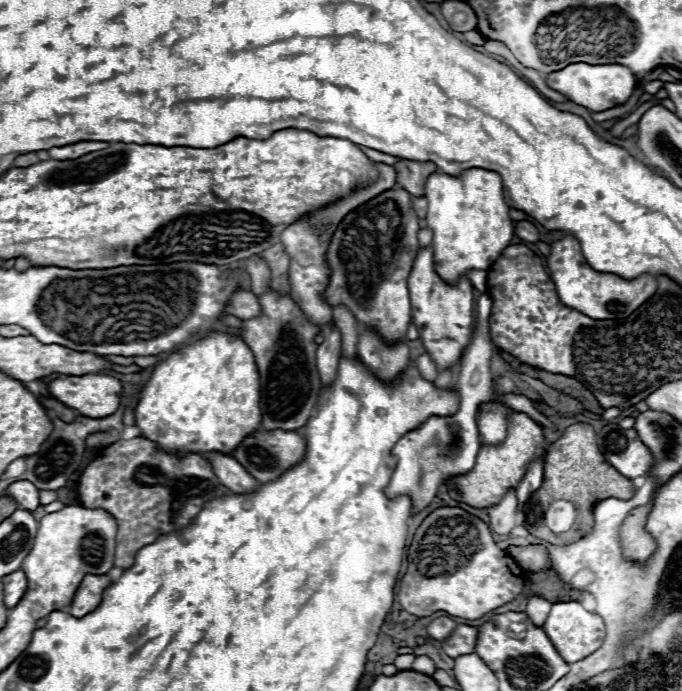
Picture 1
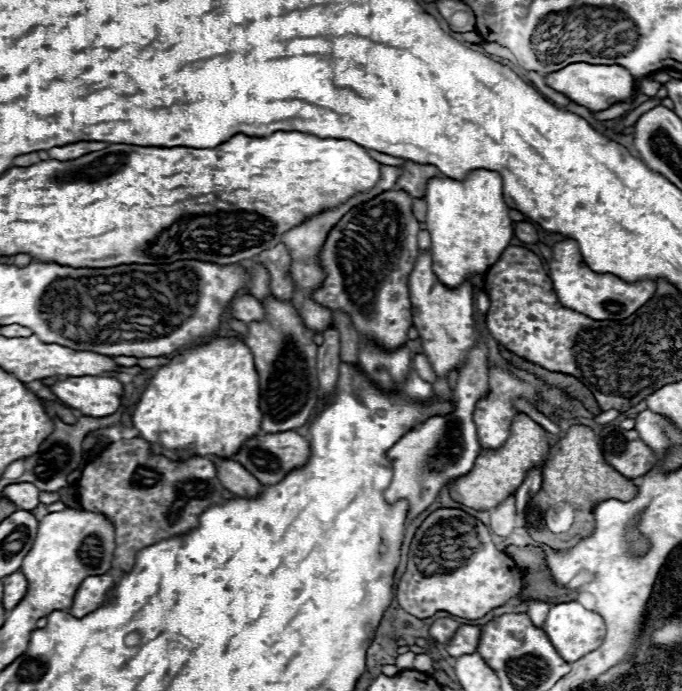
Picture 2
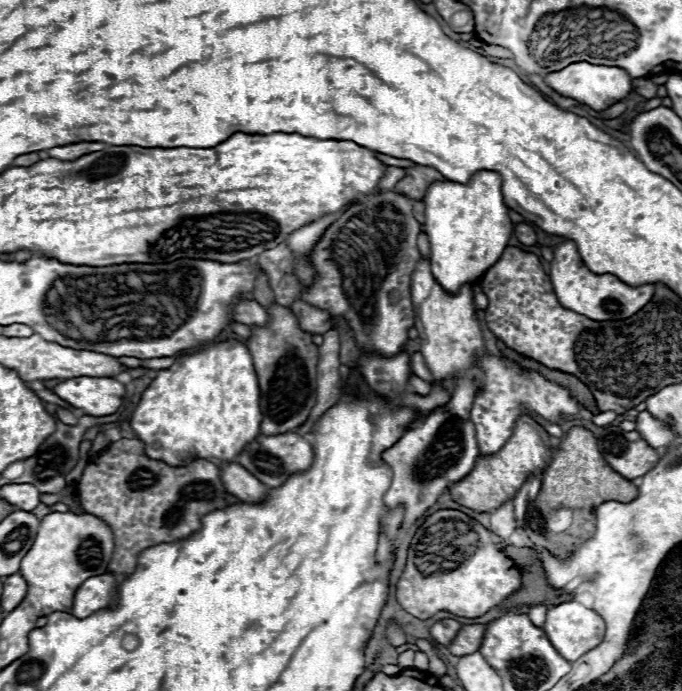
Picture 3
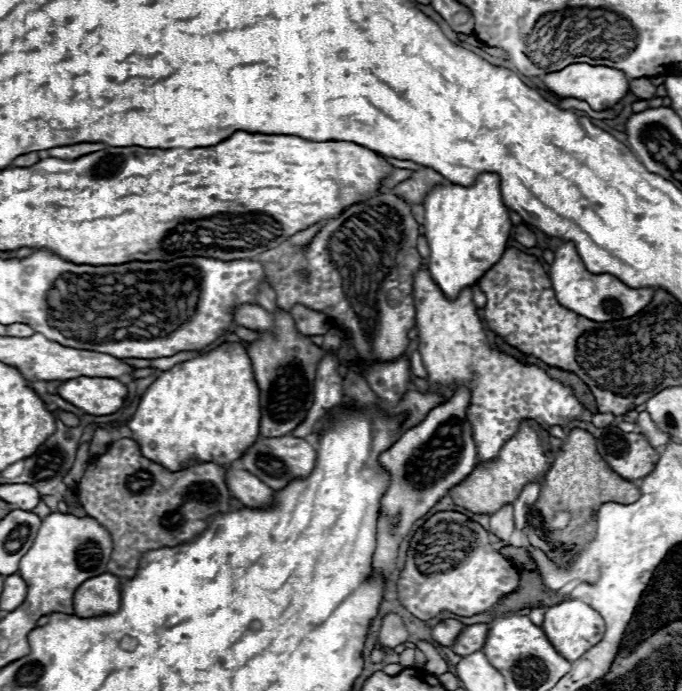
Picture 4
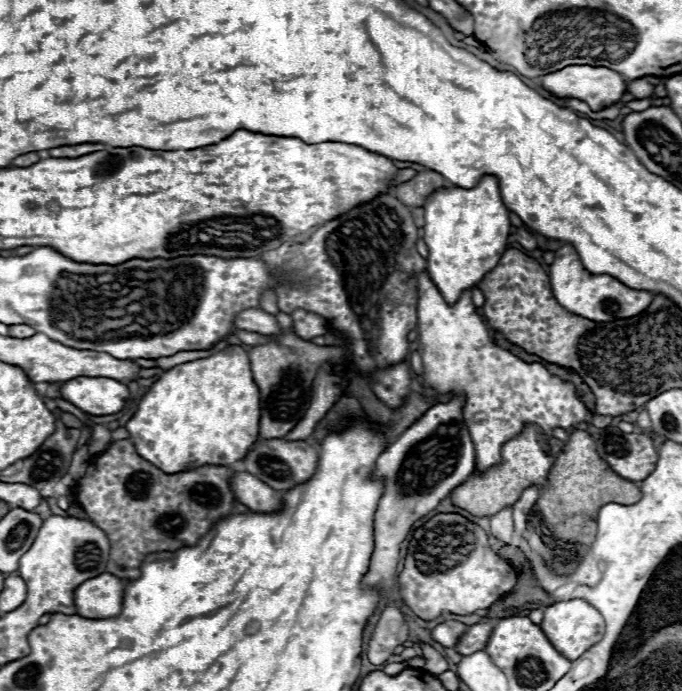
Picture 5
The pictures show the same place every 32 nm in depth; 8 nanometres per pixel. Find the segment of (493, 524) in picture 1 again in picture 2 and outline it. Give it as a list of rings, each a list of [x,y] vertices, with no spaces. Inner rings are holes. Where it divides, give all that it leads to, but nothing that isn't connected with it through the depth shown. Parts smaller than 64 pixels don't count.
[[[508,496],[500,506],[490,510],[490,530],[498,536],[508,538],[516,528],[516,506],[514,496]]]

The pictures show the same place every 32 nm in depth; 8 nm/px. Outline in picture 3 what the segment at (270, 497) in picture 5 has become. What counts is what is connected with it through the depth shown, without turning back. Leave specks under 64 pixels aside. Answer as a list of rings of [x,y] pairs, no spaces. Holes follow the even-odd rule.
[[[230,462],[222,464],[222,482],[226,490],[242,502],[262,502],[268,496],[266,484],[262,484],[256,476],[252,476],[242,466]]]

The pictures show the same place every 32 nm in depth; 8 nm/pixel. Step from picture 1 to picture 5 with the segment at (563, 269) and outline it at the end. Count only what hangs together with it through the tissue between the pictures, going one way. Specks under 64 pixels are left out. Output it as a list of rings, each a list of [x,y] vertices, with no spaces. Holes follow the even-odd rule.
[[[566,244],[556,252],[554,262],[550,264],[550,286],[552,286],[552,294],[556,298],[556,302],[582,318],[588,318],[592,322],[612,322],[612,320],[624,320],[624,318],[632,318],[640,312],[644,312],[650,302],[652,302],[652,294],[646,290],[632,290],[628,286],[624,286],[622,282],[618,282],[612,276],[594,276],[588,270],[584,270],[576,250]]]

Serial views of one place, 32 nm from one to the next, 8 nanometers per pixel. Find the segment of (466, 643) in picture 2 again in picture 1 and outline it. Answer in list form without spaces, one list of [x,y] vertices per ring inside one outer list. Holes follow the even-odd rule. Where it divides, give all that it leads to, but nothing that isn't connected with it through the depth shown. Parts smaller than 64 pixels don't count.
[[[460,624],[452,632],[452,636],[442,644],[442,648],[450,658],[458,658],[460,654],[472,654],[474,646],[476,646],[476,638],[478,638],[478,628],[476,626]]]

